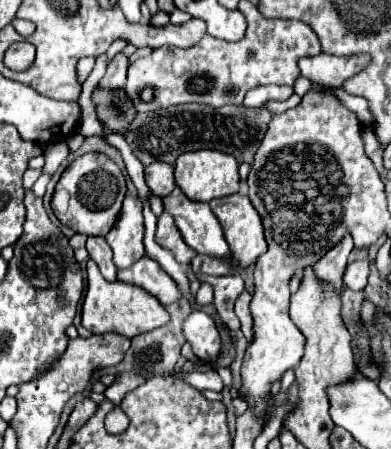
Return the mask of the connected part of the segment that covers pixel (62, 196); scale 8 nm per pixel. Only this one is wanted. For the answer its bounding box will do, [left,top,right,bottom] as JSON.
[52,153,126,237]

